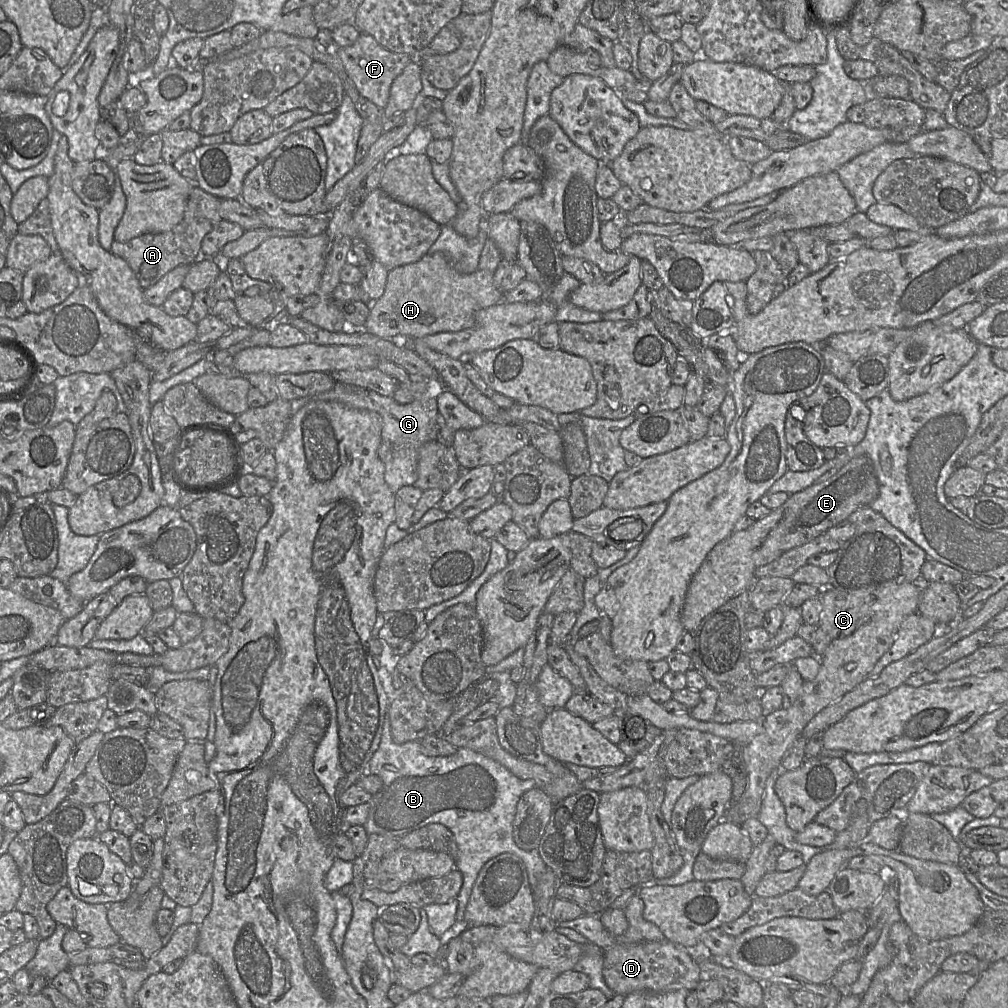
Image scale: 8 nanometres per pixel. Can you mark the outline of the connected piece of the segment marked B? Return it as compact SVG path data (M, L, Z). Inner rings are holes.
M388 713L379 747L364 776L368 775L379 776L383 783L382 788L371 796L364 824L368 835L403 837L432 823L443 824L454 835L458 847L455 869L462 873L463 884L455 899L458 907L451 937L459 936L468 928L464 920L467 903L480 870L489 860L503 853L519 857L526 868L531 888L547 869L537 850L522 850L513 839L517 803L525 792L536 788L535 782L516 777L495 760L467 748L458 748L451 756L432 757L426 755L419 741L396 744L392 739Z

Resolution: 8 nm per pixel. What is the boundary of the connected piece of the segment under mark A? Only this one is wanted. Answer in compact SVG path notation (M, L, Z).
M194 186L190 191L183 219L174 228L162 233L143 234L124 243L114 240L110 252L124 259L141 286L149 288L176 267L210 258L201 253L201 244L203 238L222 221L219 207L218 197Z

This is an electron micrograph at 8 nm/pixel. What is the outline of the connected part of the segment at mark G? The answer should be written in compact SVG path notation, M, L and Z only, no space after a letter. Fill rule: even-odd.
M336 383L331 390L311 397L311 399L337 402L351 408L368 409L379 413L383 420L379 455L385 463L387 484L394 493L403 486L415 484L418 479L419 450L425 443L437 440L435 418L439 412L436 398L430 398L424 403L414 400L408 404L400 404L393 396L386 396L354 385Z

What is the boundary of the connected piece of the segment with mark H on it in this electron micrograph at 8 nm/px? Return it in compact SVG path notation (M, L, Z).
M428 252L419 261L388 272L384 294L371 303L365 328L384 339L458 332L475 326L478 311L504 301L505 295L495 286L492 273L476 270L463 274L442 253Z

